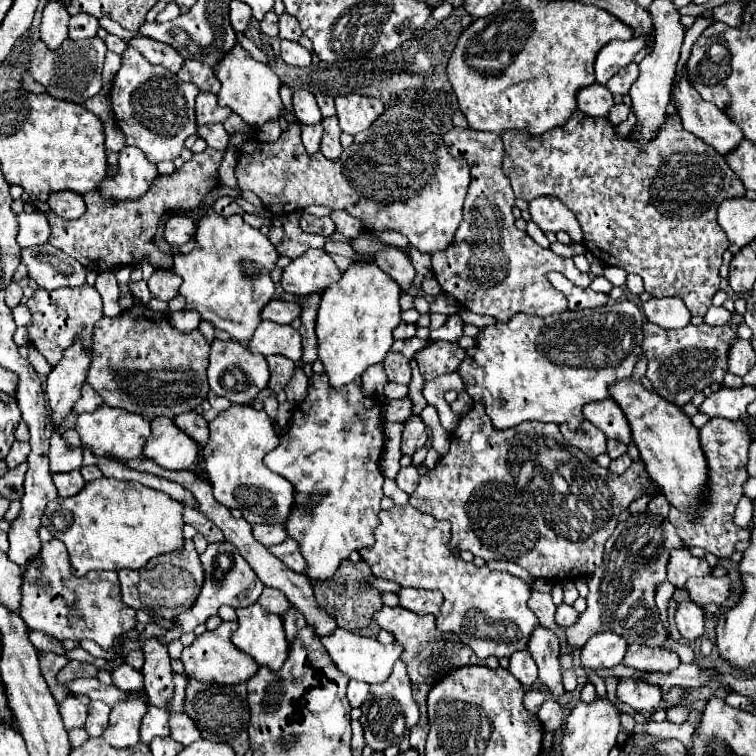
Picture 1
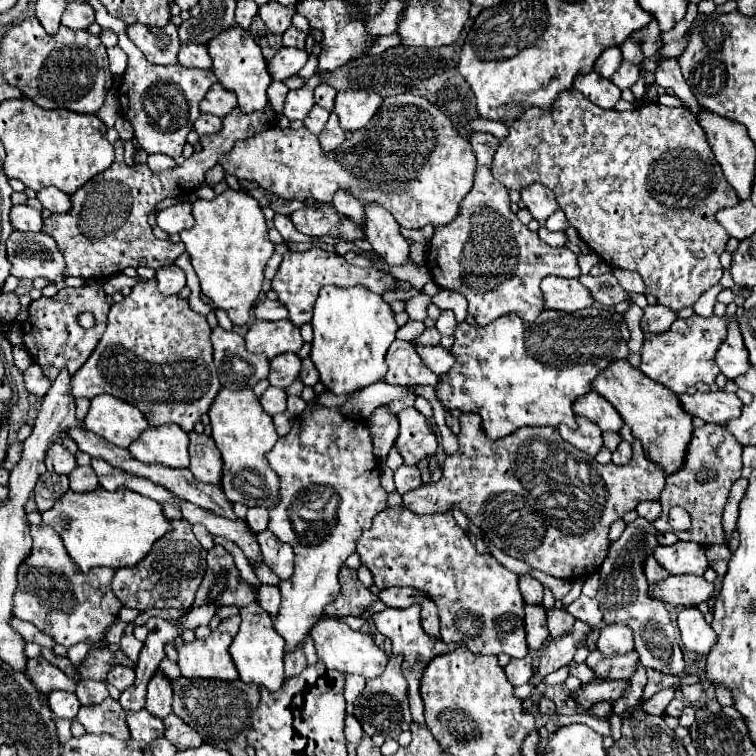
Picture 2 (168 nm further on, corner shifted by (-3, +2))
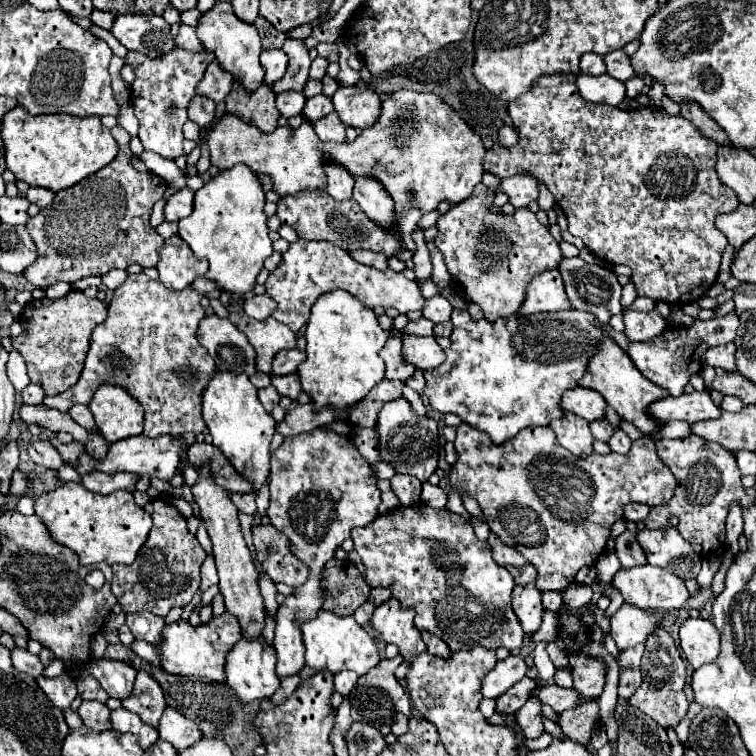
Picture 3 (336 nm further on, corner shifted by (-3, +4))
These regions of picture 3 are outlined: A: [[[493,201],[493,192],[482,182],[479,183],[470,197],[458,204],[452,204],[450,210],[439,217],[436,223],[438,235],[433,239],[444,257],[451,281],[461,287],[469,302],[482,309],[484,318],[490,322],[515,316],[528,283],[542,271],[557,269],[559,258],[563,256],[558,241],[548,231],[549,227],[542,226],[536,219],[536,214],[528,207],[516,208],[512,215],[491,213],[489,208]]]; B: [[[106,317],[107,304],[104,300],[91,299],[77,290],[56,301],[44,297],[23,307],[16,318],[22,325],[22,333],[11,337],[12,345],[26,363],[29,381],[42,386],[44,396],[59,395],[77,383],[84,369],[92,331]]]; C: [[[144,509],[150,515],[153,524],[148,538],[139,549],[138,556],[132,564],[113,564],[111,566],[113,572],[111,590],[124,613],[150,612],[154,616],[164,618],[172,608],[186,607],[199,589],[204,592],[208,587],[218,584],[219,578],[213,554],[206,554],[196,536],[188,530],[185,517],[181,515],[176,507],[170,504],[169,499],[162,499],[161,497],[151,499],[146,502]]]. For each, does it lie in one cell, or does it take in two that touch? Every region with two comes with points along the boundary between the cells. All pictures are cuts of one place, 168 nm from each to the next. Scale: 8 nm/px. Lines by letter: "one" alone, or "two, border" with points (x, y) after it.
A: one
B: one
C: two, border (207, 554), (199, 568), (199, 588)

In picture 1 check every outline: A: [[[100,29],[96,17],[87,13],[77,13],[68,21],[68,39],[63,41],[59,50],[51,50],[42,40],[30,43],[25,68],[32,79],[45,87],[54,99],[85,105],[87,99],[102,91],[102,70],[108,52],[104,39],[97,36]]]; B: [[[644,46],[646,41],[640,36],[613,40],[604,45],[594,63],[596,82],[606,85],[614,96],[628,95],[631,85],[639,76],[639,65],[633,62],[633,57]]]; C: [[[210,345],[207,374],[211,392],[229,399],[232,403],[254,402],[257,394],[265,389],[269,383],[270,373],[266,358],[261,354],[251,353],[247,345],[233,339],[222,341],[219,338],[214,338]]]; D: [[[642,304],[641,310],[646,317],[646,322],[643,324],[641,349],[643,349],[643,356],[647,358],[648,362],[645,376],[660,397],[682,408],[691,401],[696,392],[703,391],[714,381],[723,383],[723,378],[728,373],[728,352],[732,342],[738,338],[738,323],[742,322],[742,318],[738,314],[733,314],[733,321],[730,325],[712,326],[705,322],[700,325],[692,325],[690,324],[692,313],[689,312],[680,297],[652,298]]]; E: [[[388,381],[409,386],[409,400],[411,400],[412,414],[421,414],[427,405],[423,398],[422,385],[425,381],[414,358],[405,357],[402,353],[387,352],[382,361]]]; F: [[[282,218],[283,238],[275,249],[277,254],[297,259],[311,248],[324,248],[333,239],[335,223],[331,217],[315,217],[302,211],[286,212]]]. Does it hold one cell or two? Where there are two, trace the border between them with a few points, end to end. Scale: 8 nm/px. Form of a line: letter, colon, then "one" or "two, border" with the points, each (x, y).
A: two, border (96, 36), (77, 40), (68, 39)
B: two, border (632, 62), (623, 66), (606, 84)
C: one
D: two, border (646, 322), (653, 322), (664, 328), (679, 328), (690, 324)
E: two, border (410, 358), (411, 380), (409, 386)
F: two, border (302, 213), (298, 220), (298, 225), (305, 232), (330, 235)

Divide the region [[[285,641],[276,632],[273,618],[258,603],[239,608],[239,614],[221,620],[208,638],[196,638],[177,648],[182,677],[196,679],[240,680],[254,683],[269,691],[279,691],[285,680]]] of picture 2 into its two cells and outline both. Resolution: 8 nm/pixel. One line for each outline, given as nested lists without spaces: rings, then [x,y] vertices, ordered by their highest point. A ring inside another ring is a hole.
[[[258,603],[239,608],[241,625],[236,633],[229,653],[238,669],[239,679],[243,683],[254,683],[269,691],[279,691],[285,680],[285,641],[276,632],[273,618]]]
[[[239,614],[227,617],[221,620],[220,625],[214,631],[211,631],[208,638],[196,638],[195,641],[183,643],[181,647],[177,648],[177,664],[180,667],[181,676],[190,679],[238,680],[238,669],[236,669],[236,665],[232,660],[229,648],[236,633],[239,631],[240,625],[241,618]]]

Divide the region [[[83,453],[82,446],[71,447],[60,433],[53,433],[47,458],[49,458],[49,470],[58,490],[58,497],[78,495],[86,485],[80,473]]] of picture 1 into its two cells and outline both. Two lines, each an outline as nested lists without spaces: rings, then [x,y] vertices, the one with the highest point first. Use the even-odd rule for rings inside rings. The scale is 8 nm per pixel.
[[[53,433],[47,455],[51,474],[68,473],[74,469],[80,470],[83,462],[83,453],[82,446],[71,447],[61,437],[60,433]]]
[[[74,469],[68,473],[52,474],[53,482],[58,490],[58,497],[67,498],[78,495],[86,485],[80,470]]]

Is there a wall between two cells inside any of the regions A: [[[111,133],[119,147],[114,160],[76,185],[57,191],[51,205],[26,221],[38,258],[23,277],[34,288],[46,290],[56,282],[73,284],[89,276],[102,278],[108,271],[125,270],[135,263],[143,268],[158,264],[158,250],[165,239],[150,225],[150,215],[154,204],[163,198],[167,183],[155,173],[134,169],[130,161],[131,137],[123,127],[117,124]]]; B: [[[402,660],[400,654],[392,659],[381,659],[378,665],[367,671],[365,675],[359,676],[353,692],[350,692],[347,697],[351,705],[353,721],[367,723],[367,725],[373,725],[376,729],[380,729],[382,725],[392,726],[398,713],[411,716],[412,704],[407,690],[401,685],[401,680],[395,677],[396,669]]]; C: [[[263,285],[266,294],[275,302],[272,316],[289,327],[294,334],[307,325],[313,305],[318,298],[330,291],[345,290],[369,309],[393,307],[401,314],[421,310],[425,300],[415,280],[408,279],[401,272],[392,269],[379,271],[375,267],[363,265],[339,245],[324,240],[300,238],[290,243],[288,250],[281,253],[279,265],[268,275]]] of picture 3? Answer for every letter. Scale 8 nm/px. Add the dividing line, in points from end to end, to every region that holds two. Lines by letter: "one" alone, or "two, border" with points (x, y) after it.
A: one
B: one
C: one

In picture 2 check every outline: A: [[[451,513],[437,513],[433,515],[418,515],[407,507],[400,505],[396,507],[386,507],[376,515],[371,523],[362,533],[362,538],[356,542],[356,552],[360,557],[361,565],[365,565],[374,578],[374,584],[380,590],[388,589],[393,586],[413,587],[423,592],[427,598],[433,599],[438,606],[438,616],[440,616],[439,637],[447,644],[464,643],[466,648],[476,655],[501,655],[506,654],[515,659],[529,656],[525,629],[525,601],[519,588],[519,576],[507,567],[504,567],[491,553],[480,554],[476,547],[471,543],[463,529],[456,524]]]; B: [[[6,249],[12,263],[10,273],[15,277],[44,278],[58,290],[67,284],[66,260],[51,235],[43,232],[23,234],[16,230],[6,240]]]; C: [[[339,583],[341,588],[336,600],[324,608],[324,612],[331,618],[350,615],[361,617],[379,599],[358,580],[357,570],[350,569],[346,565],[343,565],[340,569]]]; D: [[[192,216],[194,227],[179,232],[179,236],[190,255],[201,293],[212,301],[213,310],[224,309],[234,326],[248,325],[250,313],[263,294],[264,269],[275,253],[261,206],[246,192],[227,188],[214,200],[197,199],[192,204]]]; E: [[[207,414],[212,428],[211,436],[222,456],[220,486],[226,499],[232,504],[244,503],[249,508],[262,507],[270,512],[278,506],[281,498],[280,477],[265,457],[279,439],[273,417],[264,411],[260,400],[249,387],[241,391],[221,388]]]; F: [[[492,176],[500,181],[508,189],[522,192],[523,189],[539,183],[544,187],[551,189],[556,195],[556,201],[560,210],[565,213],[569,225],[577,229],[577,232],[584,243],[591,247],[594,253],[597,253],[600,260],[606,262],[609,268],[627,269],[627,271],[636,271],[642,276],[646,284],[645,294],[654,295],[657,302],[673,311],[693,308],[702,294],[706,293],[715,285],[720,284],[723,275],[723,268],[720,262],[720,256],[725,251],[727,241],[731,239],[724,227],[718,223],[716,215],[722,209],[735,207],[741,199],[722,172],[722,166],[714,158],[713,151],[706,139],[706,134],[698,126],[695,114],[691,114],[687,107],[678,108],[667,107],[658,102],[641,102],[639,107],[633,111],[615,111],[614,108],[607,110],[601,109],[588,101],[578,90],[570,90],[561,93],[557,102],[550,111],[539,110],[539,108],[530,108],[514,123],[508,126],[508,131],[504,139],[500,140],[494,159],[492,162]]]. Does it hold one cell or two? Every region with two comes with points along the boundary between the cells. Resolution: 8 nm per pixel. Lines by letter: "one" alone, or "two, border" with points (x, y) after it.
A: one
B: one
C: one
D: one
E: one
F: one

